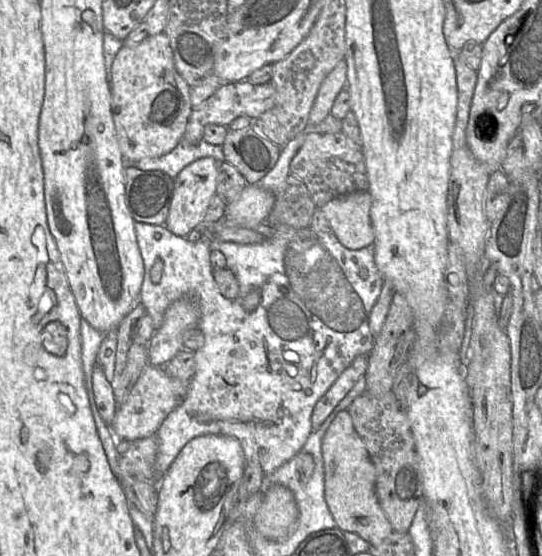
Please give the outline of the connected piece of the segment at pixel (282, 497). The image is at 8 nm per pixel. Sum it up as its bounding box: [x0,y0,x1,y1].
[255,485,299,539]

